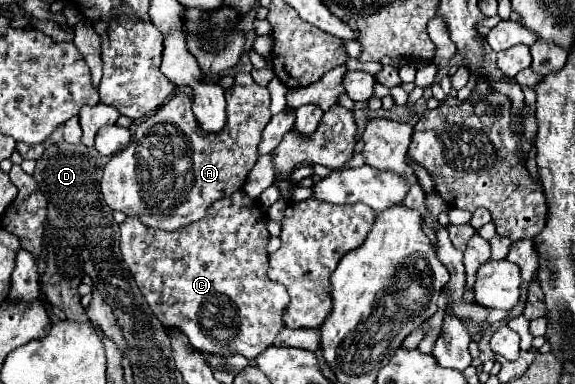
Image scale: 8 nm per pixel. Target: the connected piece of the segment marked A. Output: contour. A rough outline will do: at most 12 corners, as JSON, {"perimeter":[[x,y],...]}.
{"perimeter":[[238,71],[226,129],[174,93],[112,155],[108,207],[174,231],[240,191],[270,93]]}

